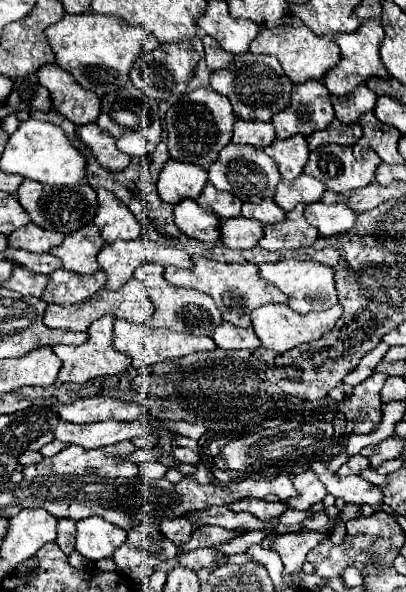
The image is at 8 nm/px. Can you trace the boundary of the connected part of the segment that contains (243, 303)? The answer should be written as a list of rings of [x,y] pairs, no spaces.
[[[198,256],[194,268],[182,270],[182,268],[168,266],[164,270],[164,276],[166,276],[166,280],[170,284],[174,284],[178,288],[194,288],[194,290],[200,290],[200,292],[206,292],[208,296],[212,296],[216,306],[222,312],[222,318],[226,322],[232,322],[232,324],[240,326],[240,328],[248,328],[250,326],[250,314],[258,306],[264,306],[264,304],[270,304],[270,302],[286,302],[288,300],[274,284],[268,284],[266,280],[260,280],[256,264],[216,262],[216,260]]]

